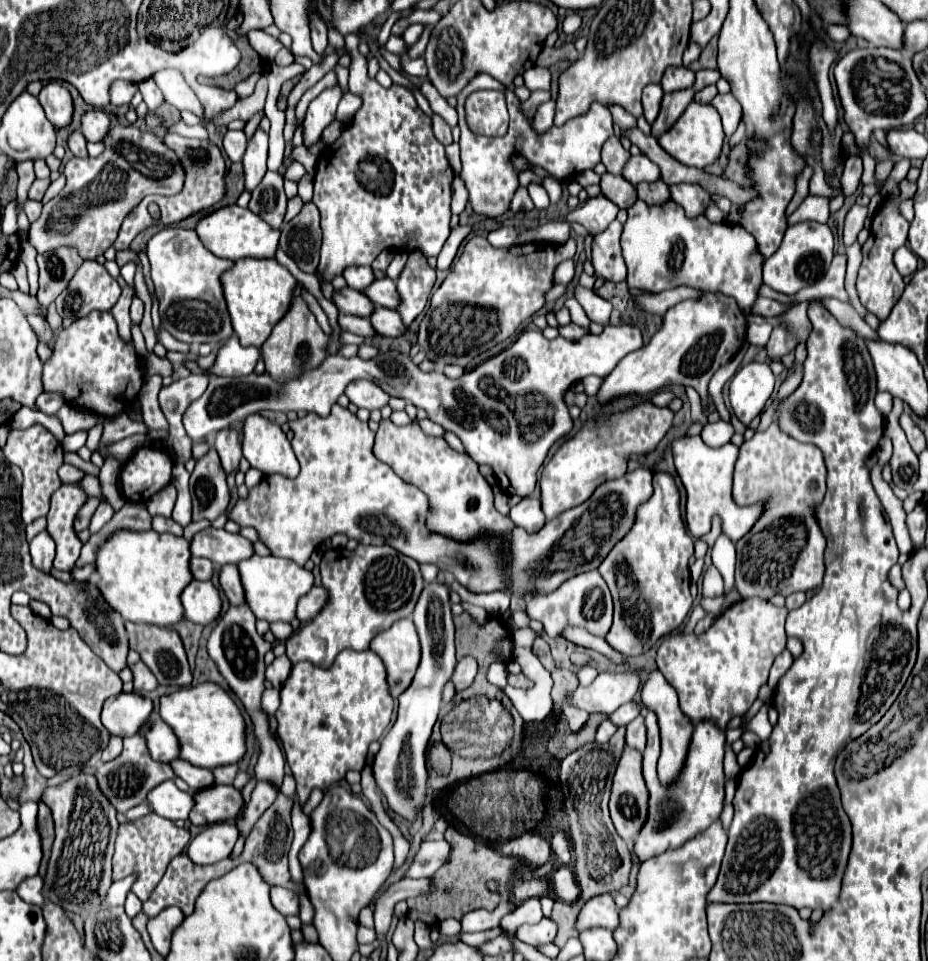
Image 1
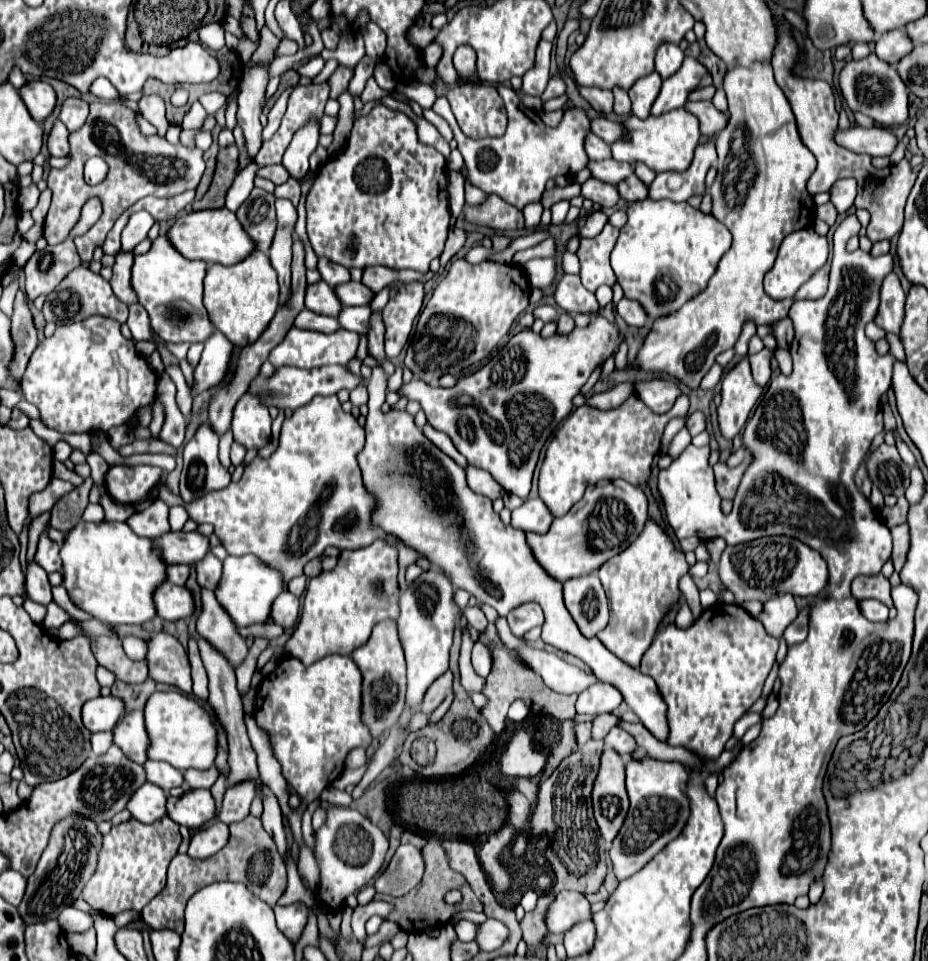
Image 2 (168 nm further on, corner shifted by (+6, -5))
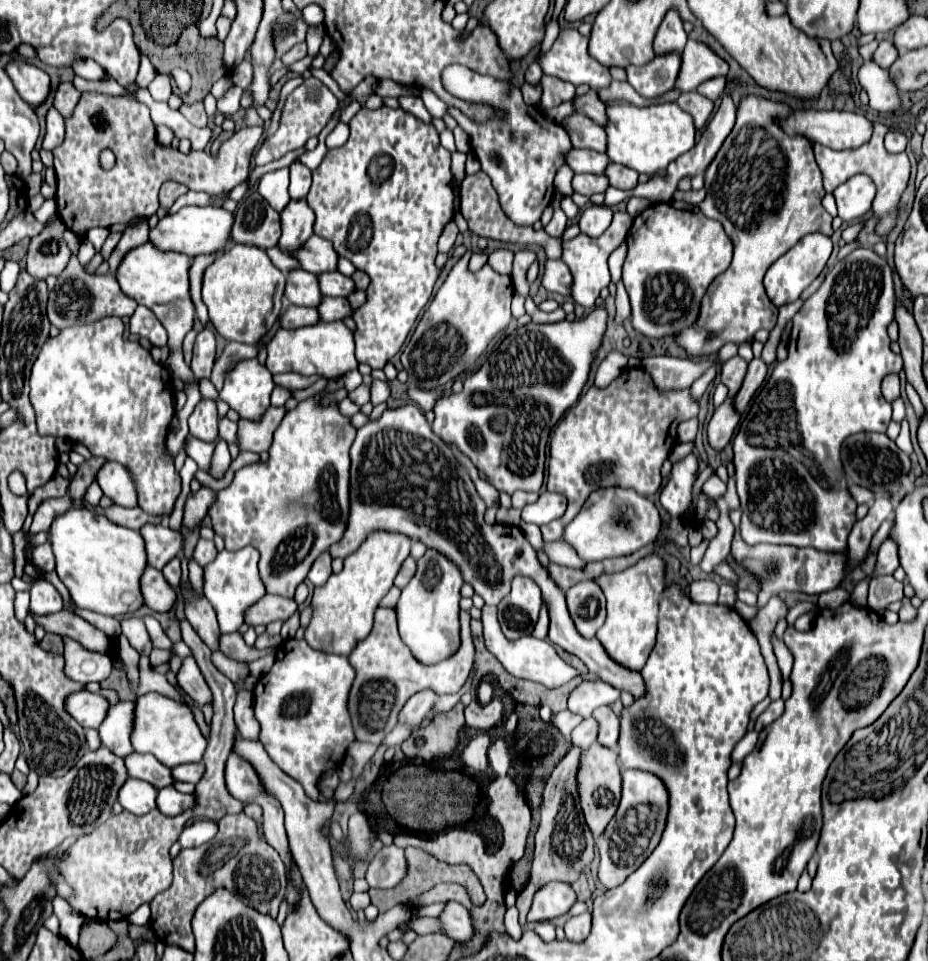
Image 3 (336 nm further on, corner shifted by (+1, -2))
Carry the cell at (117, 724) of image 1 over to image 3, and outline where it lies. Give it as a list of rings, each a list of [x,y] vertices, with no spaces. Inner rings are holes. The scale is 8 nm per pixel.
[[[76,691],[66,697],[68,713],[84,727],[84,729],[98,729],[98,725],[104,721],[106,711],[108,711],[108,701],[90,691]]]

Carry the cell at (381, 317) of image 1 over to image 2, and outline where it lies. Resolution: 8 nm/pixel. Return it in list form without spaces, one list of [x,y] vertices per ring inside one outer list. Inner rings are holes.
[[[345,306],[337,320],[345,330],[353,330],[357,334],[367,336],[369,326],[371,326],[371,314],[373,310],[369,306],[353,306],[353,308]]]

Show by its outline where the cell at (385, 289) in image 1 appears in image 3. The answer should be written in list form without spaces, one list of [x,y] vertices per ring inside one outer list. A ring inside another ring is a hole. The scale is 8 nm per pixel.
[[[328,271],[328,273],[318,273],[316,275],[320,281],[320,293],[328,297],[346,297],[348,293],[354,291],[354,281],[338,271]]]

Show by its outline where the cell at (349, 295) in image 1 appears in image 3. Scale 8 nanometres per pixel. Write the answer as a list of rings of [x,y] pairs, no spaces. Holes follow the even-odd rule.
[[[292,269],[286,279],[284,297],[292,305],[304,305],[304,307],[316,307],[322,299],[322,293],[318,289],[316,275],[304,271],[304,269]]]

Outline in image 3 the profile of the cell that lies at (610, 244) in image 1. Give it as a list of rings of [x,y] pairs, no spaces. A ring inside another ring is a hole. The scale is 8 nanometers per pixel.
[[[616,211],[614,213],[614,219],[612,219],[612,225],[600,235],[600,237],[588,237],[584,233],[576,235],[574,239],[570,241],[564,241],[562,243],[562,261],[568,265],[570,273],[572,273],[572,299],[590,309],[594,307],[594,301],[596,297],[600,295],[600,291],[610,283],[610,271],[608,271],[608,257],[610,253],[626,239],[628,235],[628,229],[632,225],[632,217],[628,217],[628,213],[620,213]]]

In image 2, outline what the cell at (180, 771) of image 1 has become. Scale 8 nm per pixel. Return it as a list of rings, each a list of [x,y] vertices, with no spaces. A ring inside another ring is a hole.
[[[147,760],[143,764],[143,768],[147,772],[147,782],[157,784],[165,792],[169,792],[175,786],[185,784],[183,772],[179,772],[177,768],[171,768],[171,764],[167,764],[167,762],[151,762],[151,760]]]

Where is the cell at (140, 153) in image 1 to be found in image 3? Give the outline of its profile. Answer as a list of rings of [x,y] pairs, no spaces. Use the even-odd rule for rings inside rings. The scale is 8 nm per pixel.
[[[134,83],[120,97],[84,91],[72,117],[66,119],[64,141],[52,149],[58,177],[58,215],[64,225],[80,237],[84,237],[92,227],[126,225],[132,217],[154,215],[160,207],[158,189],[168,179],[208,195],[228,193],[236,185],[248,181],[250,161],[260,143],[262,127],[236,131],[220,145],[216,157],[205,151],[184,155],[172,147],[164,149],[156,141],[156,129],[148,107],[136,99],[136,89],[138,85]],[[104,149],[112,149],[116,155],[116,165],[110,171],[100,167],[100,153]]]

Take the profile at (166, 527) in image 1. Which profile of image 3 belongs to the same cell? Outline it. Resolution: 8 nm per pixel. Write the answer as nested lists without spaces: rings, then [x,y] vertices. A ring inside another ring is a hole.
[[[96,505],[94,507],[94,511],[98,513],[98,515],[106,515],[112,523],[116,523],[116,525],[124,525],[124,527],[142,527],[148,519],[146,519],[146,515],[140,515],[140,507],[134,507],[134,509],[128,509],[128,507],[118,507],[118,505],[112,505],[112,507],[100,507],[100,505]]]

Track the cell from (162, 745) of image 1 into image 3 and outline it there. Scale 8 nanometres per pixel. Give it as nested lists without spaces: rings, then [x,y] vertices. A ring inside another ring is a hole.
[[[120,701],[116,705],[110,705],[102,725],[98,727],[98,735],[104,747],[108,747],[118,757],[126,757],[132,753],[130,733],[132,733],[132,715],[134,715],[134,703]]]

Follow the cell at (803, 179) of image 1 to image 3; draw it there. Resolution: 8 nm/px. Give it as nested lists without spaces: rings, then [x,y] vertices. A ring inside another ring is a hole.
[[[876,125],[876,131],[874,131],[874,141],[868,143],[868,149],[866,147],[860,147],[860,149],[842,149],[842,151],[832,151],[824,145],[814,145],[814,153],[816,153],[816,161],[822,169],[822,175],[824,175],[824,189],[826,193],[832,193],[838,185],[842,185],[846,179],[858,175],[858,173],[866,173],[868,177],[872,177],[872,181],[876,183],[876,199],[872,203],[872,211],[880,217],[880,225],[878,225],[878,231],[882,233],[888,233],[894,223],[896,223],[896,213],[898,213],[898,201],[900,201],[900,195],[904,193],[906,185],[908,185],[908,177],[910,177],[910,161],[908,161],[908,155],[906,153],[898,153],[898,155],[892,155],[884,149],[884,143],[882,143],[882,137],[878,135],[878,125]]]

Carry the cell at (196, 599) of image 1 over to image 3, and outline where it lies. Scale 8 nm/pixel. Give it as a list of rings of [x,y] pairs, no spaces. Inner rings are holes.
[[[148,567],[144,569],[144,577],[140,577],[140,591],[144,597],[144,603],[152,611],[170,611],[176,601],[176,593],[166,583],[160,571]]]

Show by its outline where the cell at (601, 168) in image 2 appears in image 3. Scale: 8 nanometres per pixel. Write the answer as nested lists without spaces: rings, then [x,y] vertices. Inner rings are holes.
[[[570,149],[564,157],[564,163],[574,173],[596,173],[602,175],[610,159],[604,153],[596,153],[592,149]]]

